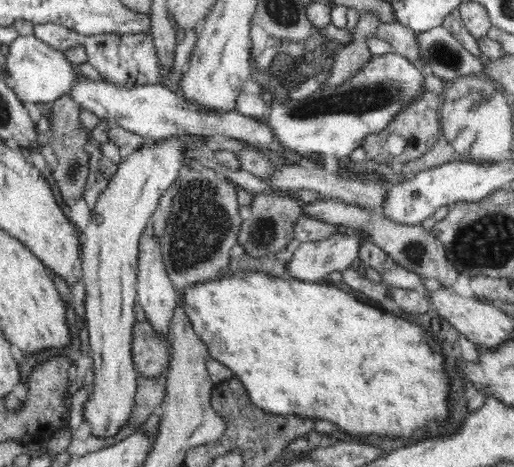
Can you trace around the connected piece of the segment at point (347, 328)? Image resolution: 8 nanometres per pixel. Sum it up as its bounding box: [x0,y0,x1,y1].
[182,271,449,438]

